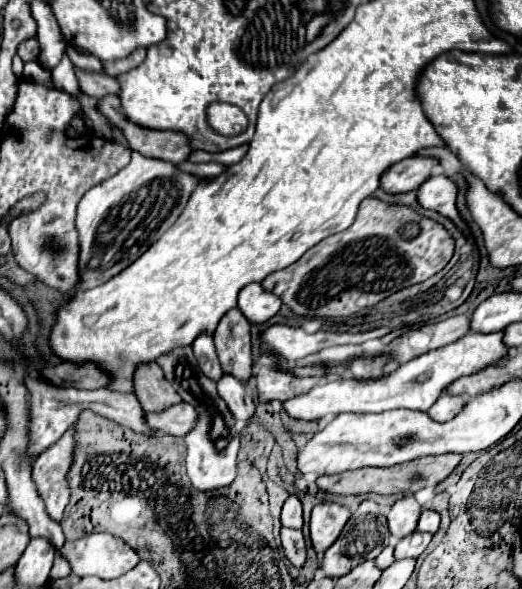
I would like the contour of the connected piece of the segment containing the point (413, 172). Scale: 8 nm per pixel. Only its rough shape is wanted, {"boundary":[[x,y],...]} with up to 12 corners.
{"boundary":[[408,157],[380,181],[386,193],[418,189],[438,165],[434,157]]}

